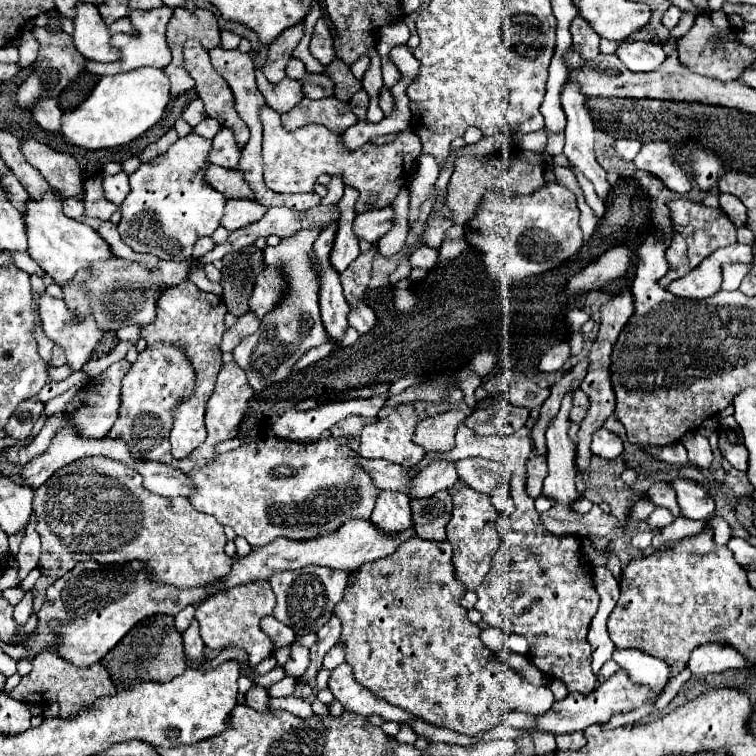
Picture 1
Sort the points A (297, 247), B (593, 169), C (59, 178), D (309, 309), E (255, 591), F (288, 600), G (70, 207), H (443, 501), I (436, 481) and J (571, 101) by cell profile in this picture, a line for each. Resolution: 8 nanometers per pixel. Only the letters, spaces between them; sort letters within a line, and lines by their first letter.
A D
B J
C
E
F
G
H
I

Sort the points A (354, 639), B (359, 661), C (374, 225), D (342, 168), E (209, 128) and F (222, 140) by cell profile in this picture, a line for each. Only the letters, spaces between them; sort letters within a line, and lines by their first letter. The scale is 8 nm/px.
A B
C
D
E
F

